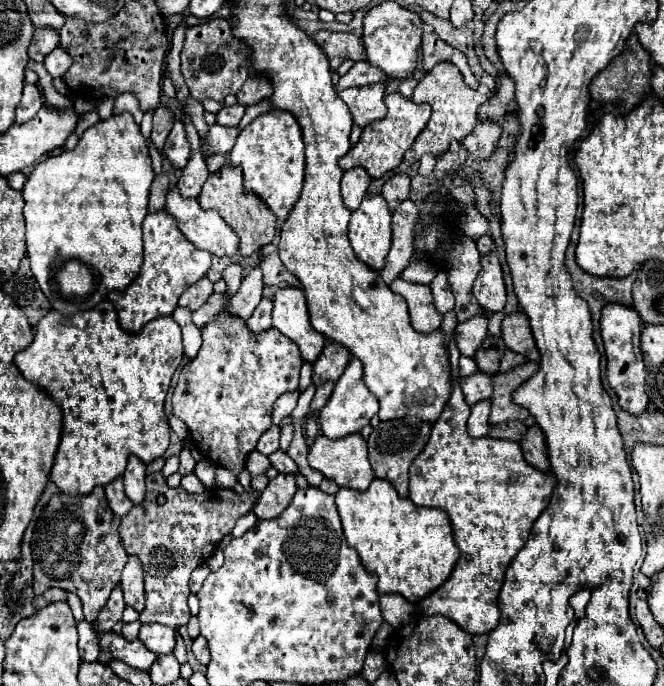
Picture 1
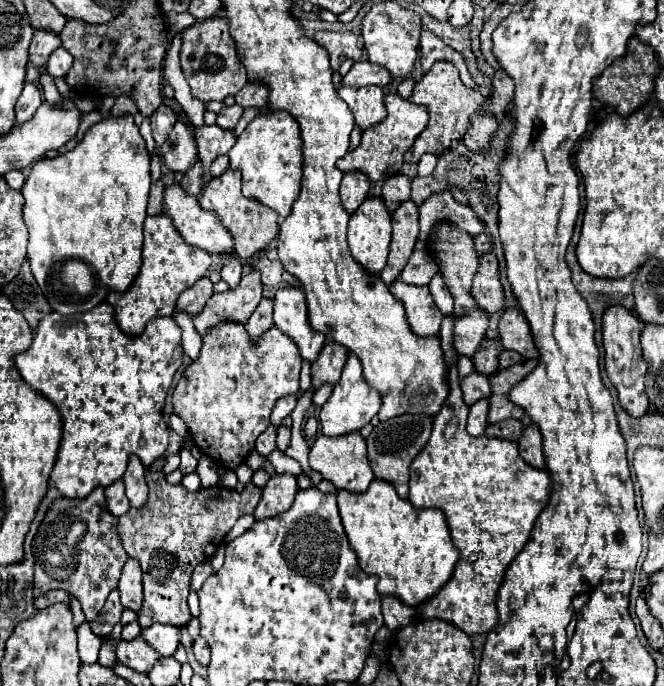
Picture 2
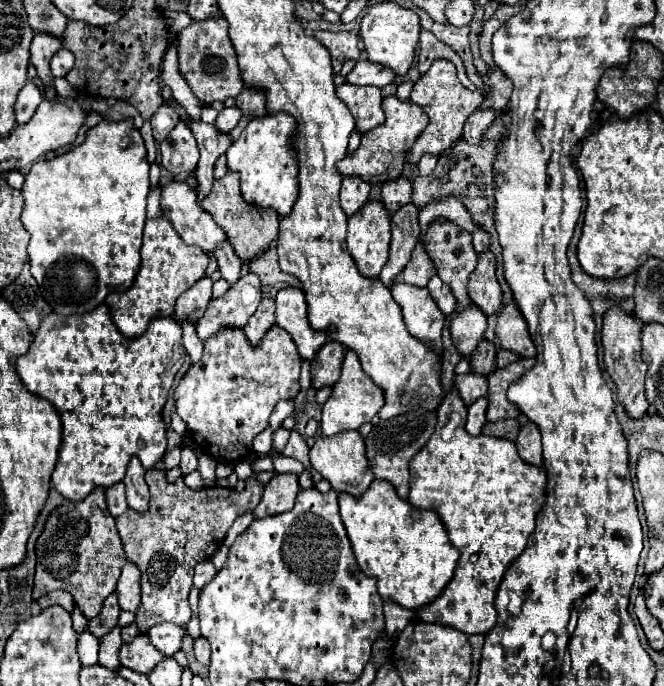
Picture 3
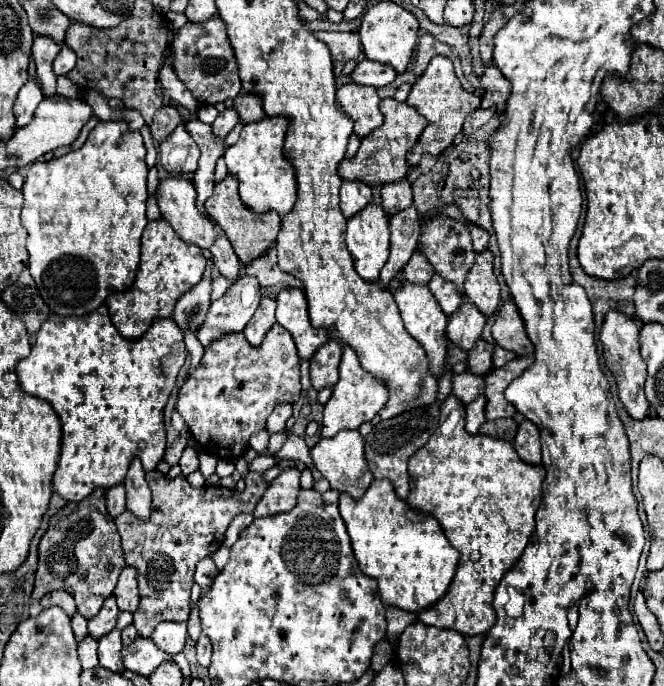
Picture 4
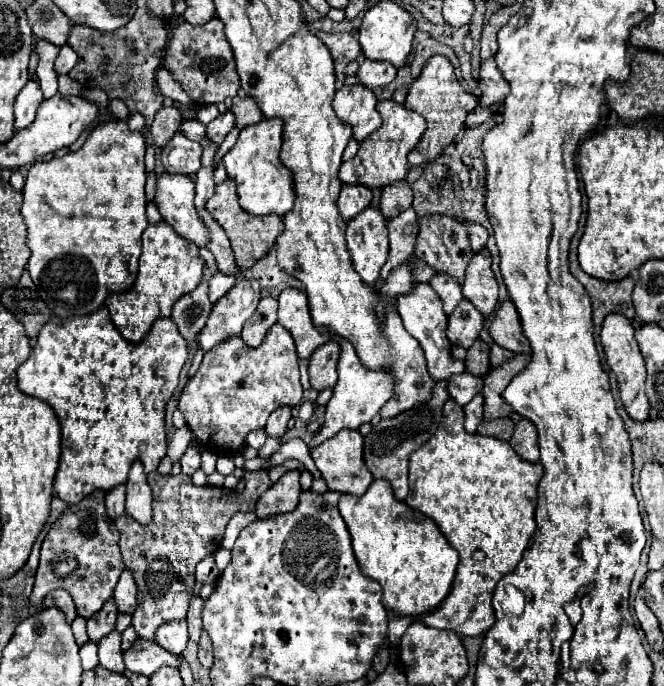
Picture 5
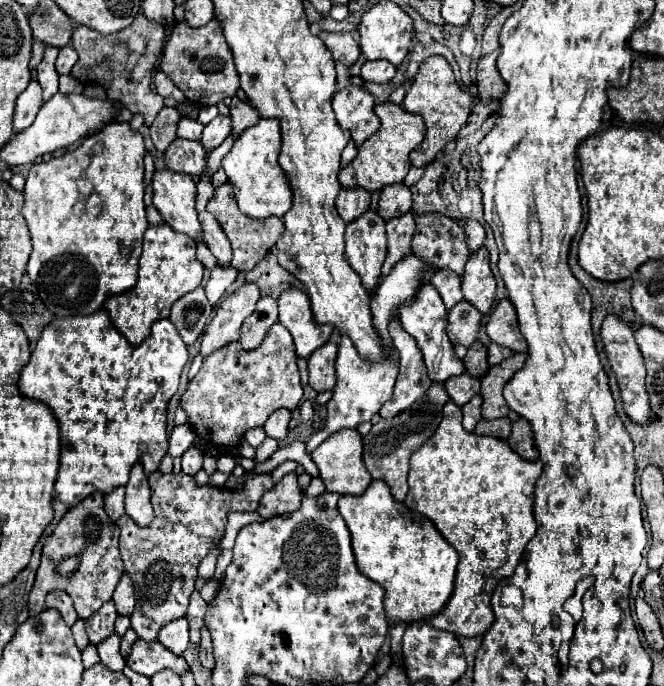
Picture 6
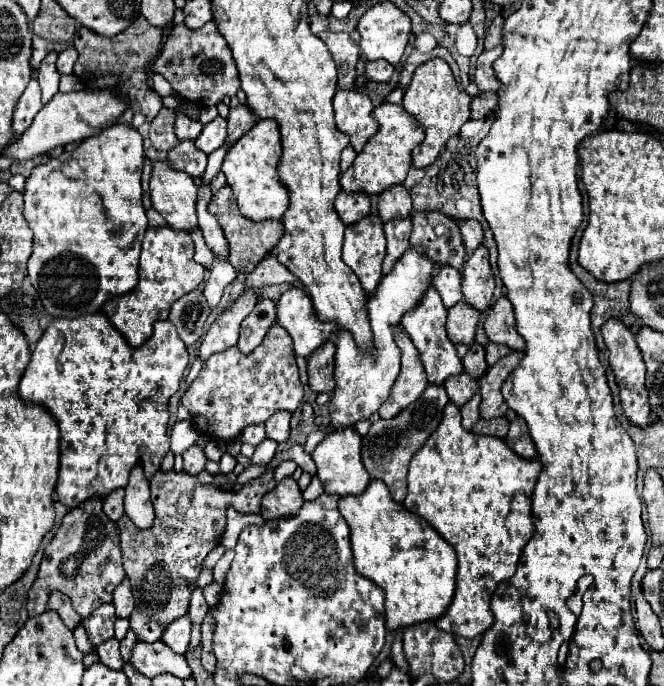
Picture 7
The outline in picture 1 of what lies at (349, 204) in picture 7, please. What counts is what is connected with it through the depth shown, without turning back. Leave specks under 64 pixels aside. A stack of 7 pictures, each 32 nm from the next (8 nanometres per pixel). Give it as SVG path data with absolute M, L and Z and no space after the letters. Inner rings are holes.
M350 168L344 172L342 198L350 210L356 210L360 206L370 182L372 182L372 178L368 176L368 172L364 168Z

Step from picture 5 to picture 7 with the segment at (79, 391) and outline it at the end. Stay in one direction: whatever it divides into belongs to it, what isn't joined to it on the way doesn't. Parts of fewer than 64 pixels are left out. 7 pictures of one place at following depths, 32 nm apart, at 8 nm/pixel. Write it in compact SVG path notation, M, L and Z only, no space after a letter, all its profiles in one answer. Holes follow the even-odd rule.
M104 312L52 320L32 352L18 392L26 402L38 402L48 408L60 428L60 472L56 482L56 500L74 508L92 496L106 496L128 484L128 474L136 462L152 476L170 450L168 438L168 400L178 392L188 350L170 320L154 324L152 336L138 348L132 348L112 326Z

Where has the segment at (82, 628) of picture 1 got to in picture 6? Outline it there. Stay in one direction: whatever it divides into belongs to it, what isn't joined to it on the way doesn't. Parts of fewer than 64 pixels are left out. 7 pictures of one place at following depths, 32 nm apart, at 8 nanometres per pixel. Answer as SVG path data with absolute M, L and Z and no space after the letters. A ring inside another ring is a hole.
M89 644L82 651L82 663L85 669L89 669L100 662L96 645Z

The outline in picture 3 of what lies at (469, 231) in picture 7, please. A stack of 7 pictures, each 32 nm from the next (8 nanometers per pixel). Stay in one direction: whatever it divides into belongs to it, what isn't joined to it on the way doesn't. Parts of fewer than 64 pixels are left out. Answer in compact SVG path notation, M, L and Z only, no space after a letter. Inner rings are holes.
M476 230L476 232L472 234L472 238L474 238L474 248L476 248L478 254L482 254L482 252L488 250L488 246L490 246L490 236L488 236L484 230Z

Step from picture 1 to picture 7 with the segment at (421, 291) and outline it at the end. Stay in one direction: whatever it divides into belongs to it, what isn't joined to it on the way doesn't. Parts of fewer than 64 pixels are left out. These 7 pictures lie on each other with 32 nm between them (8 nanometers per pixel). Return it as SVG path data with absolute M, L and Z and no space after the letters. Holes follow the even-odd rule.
M430 286L422 300L402 316L402 328L408 332L408 336L412 338L414 346L418 348L420 352L420 358L422 358L422 364L424 364L424 370L426 370L426 376L432 384L442 384L448 376L454 376L454 374L460 374L464 372L462 368L462 360L456 356L456 348L454 344L448 340L446 336L446 308L442 304L442 298L440 294L436 292L434 286Z

